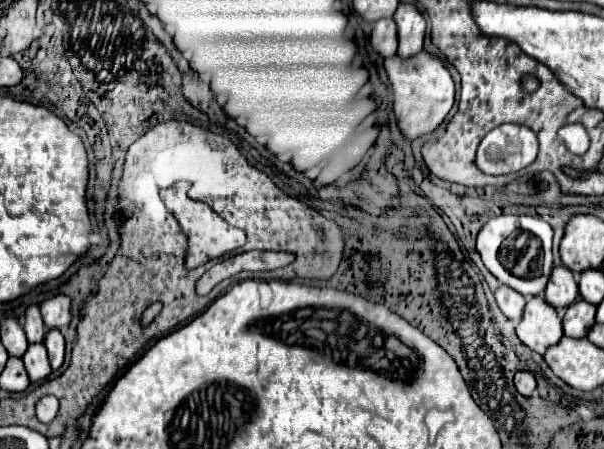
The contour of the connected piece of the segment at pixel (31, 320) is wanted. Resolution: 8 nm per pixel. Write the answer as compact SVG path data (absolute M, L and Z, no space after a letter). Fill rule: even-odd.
M31 306L25 314L27 322L25 322L25 334L27 334L27 340L29 344L35 344L35 342L43 342L47 330L45 330L45 324L43 324L43 318L39 314L39 308L37 306Z

